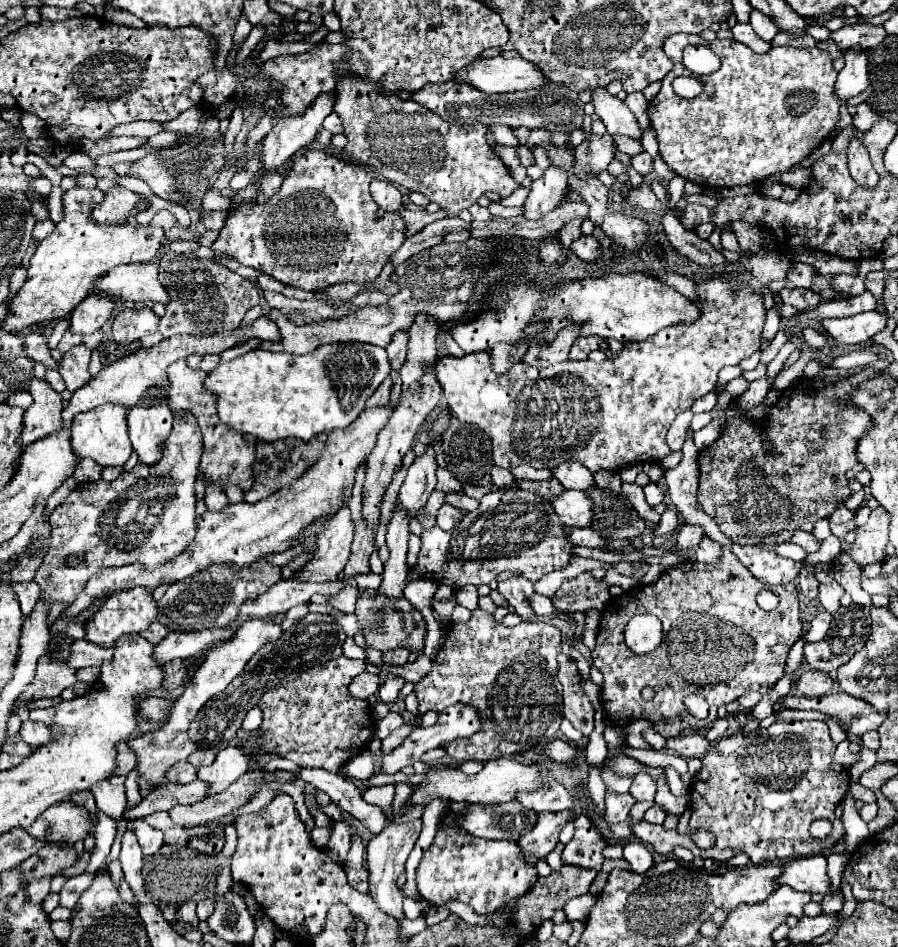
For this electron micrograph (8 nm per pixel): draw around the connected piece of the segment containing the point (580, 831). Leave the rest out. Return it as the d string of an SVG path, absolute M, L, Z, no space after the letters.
M578 816L574 820L574 826L576 826L576 834L564 846L562 862L600 870L604 864L602 850L608 846L608 842L604 840L604 836L600 834L600 830L596 828L596 824L590 816Z

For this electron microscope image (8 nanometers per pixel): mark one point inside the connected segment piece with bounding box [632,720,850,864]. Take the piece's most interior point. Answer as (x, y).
(757, 793)

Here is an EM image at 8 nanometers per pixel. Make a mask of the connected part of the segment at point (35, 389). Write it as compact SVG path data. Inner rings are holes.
M34 378L30 384L30 394L34 404L24 412L24 428L20 440L24 444L32 444L52 432L62 428L62 396L54 392L50 382Z

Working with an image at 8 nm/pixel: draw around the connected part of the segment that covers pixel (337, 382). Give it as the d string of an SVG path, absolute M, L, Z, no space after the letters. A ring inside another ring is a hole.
M328 344L304 356L256 348L230 362L222 362L208 374L204 386L216 396L218 416L226 426L264 442L276 442L282 438L310 440L316 434L346 428L360 416L366 398L374 394L386 376L390 376L390 364L384 348L370 344Z

